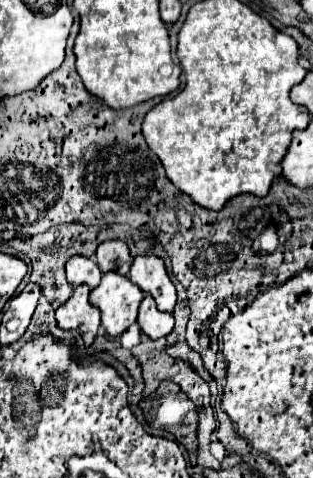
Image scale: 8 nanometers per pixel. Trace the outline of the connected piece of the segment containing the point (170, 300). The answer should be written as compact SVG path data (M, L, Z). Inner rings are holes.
M138 255L134 257L134 263L128 273L130 281L136 283L142 291L150 293L158 305L160 311L174 309L176 303L176 287L172 285L164 261L156 255Z

